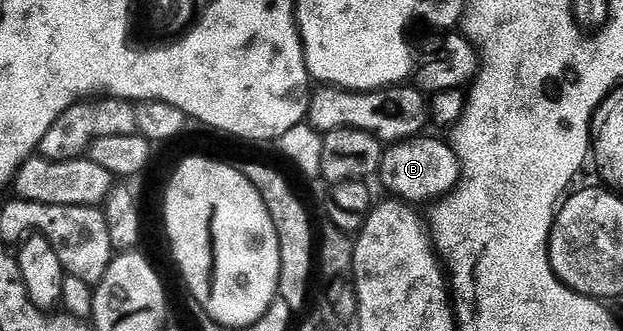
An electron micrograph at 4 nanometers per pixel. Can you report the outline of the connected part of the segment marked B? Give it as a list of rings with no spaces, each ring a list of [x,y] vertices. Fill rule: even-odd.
[[[403,139],[384,148],[381,156],[379,180],[390,191],[390,196],[410,205],[417,203],[436,204],[450,195],[461,180],[461,162],[452,146],[441,139]]]

